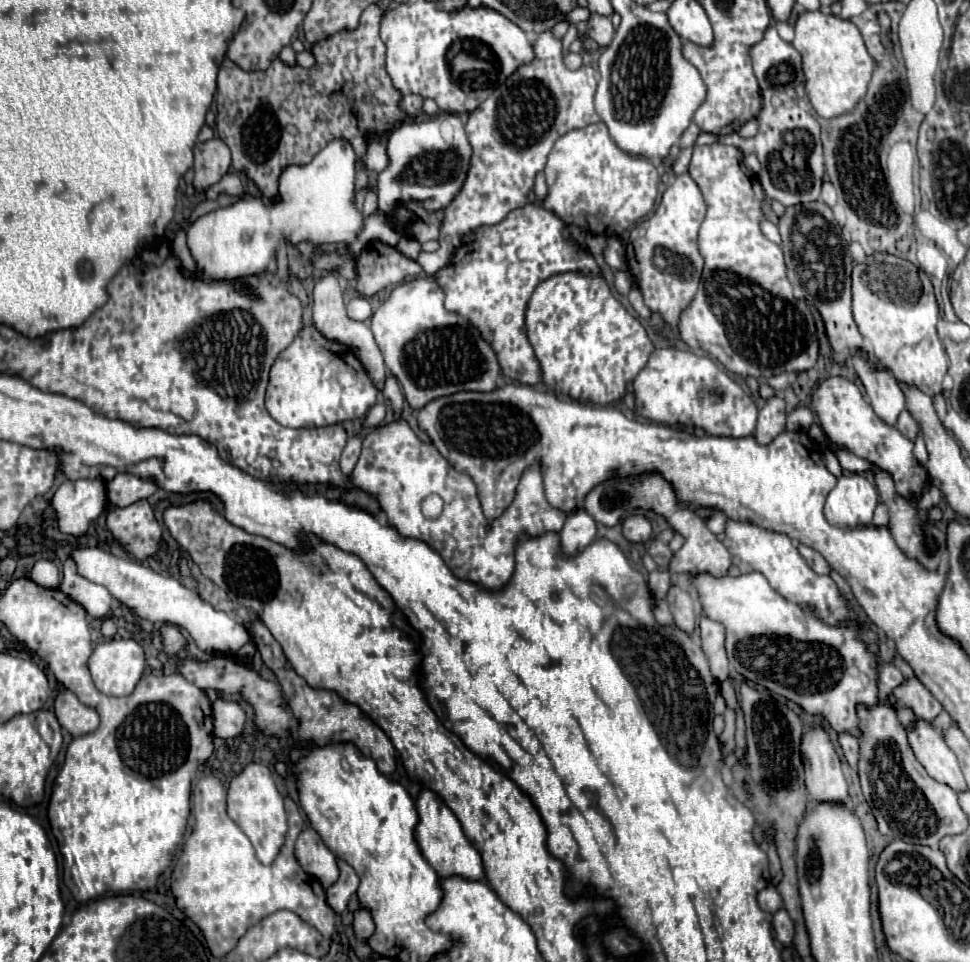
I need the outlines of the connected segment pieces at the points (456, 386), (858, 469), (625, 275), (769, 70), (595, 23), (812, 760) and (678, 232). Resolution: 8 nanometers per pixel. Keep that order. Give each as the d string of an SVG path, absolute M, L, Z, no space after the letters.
M416 278L392 290L370 322L386 368L400 382L412 408L462 390L490 392L500 382L500 364L480 332L462 316L446 312L444 292L432 278Z
M838 448L838 450L836 450L836 456L838 456L838 460L840 460L840 466L842 466L844 470L848 470L848 472L866 474L866 472L872 472L872 468L874 468L868 460L862 460L862 458L854 456L852 452L848 452L848 450L844 450L844 448Z
M616 270L614 272L614 284L616 284L616 288L618 288L618 292L620 294L628 294L628 290L630 290L630 286L632 286L632 276L630 276L630 272L626 272L626 270Z
M770 26L764 38L750 48L754 76L760 90L792 90L804 82L802 62L796 48L778 36L776 26Z
M592 12L588 18L588 36L596 40L600 46L610 44L610 40L614 38L614 28L612 28L610 18Z
M814 726L804 732L802 762L806 770L806 788L816 804L848 804L848 784L840 768L840 758L822 728Z
M680 174L662 194L656 212L630 234L630 244L636 258L634 278L642 292L642 298L646 306L652 312L658 312L672 328L678 326L680 314L690 306L702 276L704 260L698 252L696 236L704 216L706 204L702 200L702 194L698 192L698 186L690 178L690 174Z

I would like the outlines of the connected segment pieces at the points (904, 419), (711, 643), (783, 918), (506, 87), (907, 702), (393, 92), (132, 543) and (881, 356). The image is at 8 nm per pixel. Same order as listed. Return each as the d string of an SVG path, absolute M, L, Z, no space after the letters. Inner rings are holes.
M902 412L900 414L900 418L898 418L898 422L896 422L896 428L906 436L906 438L910 438L910 440L916 440L916 436L918 436L918 424L916 424L916 420L910 416L910 412Z
M700 618L700 632L702 632L702 650L708 658L710 672L718 682L724 682L728 678L728 658L724 650L724 628L722 624Z
M782 908L778 910L774 916L772 916L772 926L774 926L774 932L776 932L776 938L782 946L790 946L792 944L792 938L794 938L794 924L788 916L788 912Z
M550 30L540 32L534 46L536 58L530 64L520 66L474 112L470 112L464 126L472 144L468 178L460 194L444 210L438 236L440 248L432 254L420 252L418 256L418 262L428 276L450 262L460 244L460 236L480 226L498 224L512 210L530 202L528 194L534 190L536 174L544 170L546 158L560 136L600 122L600 116L594 110L594 68L566 70L562 62L562 40Z
M906 678L898 688L894 688L892 704L894 708L910 708L916 716L928 722L942 712L942 704L918 678Z
M372 4L368 6L362 16L360 16L360 22L358 22L358 28L354 30L342 30L342 32L336 32L334 36L328 36L320 42L316 42L312 48L314 48L314 58L316 58L316 64L312 68L300 68L300 66L288 66L284 64L280 58L276 58L266 70L258 70L258 72L244 72L242 68L238 68L232 60L224 58L222 64L220 64L220 70L218 70L218 90L216 90L216 106L218 106L218 114L216 114L216 130L218 130L218 136L228 144L230 152L232 152L232 166L240 172L246 172L246 176L258 186L258 190L266 196L266 198L276 198L278 196L278 176L282 174L282 170L288 166L288 164L308 164L314 154L324 148L328 144L330 138L344 138L352 144L354 152L358 154L358 158L364 156L366 152L366 146L368 146L368 140L370 138L378 138L386 132L390 132L394 126L402 124L408 116L402 112L400 108L400 100L402 100L402 92L398 92L386 72L386 46L384 42L380 40L380 20L382 20L382 14L384 10L378 6L378 4ZM286 126L294 126L296 128L296 134L290 134L286 130Z
M138 500L126 508L108 502L106 526L112 532L114 540L120 544L120 548L136 560L158 554L160 546L164 544L162 526L154 518L148 500Z
M874 252L864 266L852 270L852 312L868 350L896 380L916 386L928 396L942 392L948 360L936 334L940 312L932 282L920 268L894 254Z

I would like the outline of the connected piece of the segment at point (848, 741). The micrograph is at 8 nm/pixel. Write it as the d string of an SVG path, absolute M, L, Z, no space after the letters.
M838 734L838 742L840 742L840 748L848 760L848 764L852 768L856 768L856 762L858 762L858 742L852 734Z

